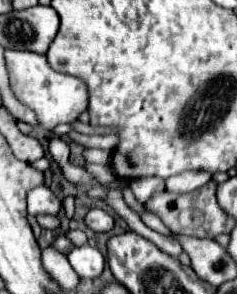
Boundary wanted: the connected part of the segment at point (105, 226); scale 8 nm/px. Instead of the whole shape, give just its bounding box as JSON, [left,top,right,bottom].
[85,208,113,232]

